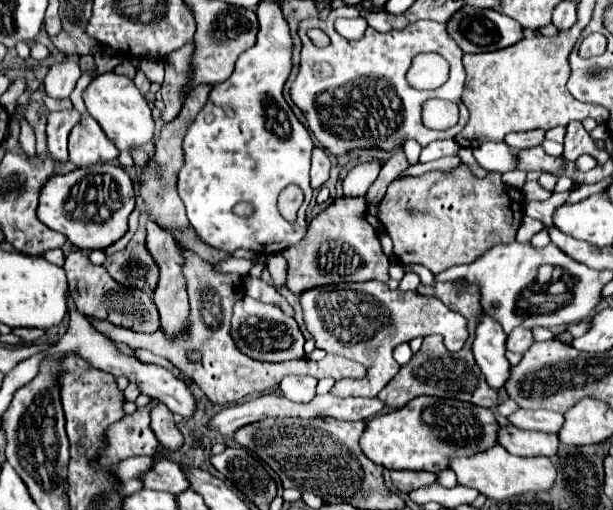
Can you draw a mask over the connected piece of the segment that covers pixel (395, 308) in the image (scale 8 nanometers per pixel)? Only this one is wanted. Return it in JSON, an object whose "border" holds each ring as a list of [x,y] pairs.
{"border":[[[352,282],[352,284],[328,284],[322,288],[312,288],[300,296],[302,310],[306,310],[304,320],[308,332],[314,336],[316,346],[360,362],[366,368],[362,380],[344,378],[334,384],[330,394],[338,398],[352,396],[378,396],[378,392],[394,378],[400,364],[394,360],[392,352],[396,346],[410,342],[418,336],[440,334],[448,350],[460,350],[468,338],[466,318],[450,312],[436,296],[422,296],[418,290],[390,290],[384,282]]]}

